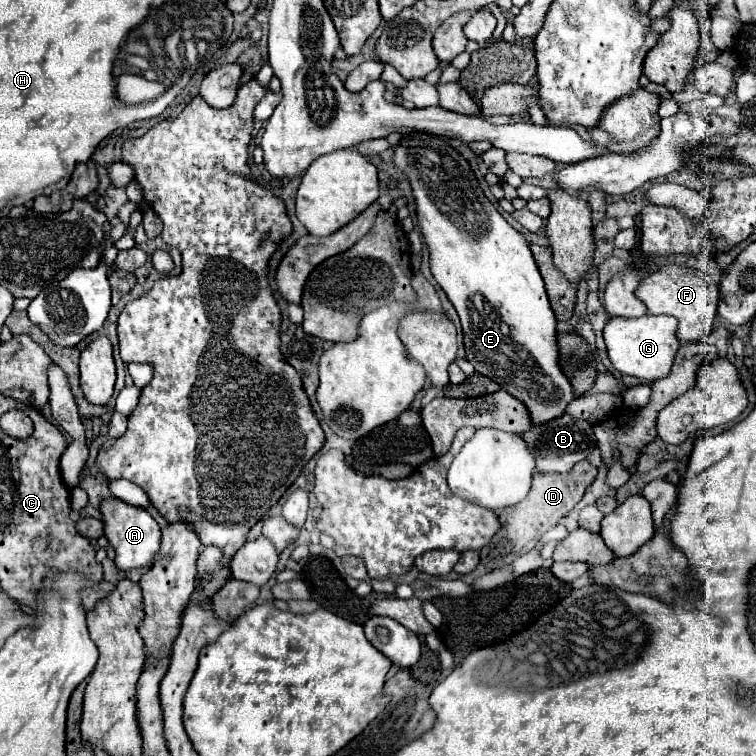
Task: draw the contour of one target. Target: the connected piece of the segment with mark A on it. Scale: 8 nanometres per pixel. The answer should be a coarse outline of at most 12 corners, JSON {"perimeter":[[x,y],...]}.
{"perimeter":[[101,503],[121,571],[157,563],[161,529],[145,509]]}

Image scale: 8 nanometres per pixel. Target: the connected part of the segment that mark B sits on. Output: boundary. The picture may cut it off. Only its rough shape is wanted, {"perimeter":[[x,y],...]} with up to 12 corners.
{"perimeter":[[561,415],[521,439],[537,473],[567,473],[597,447],[587,421]]}

